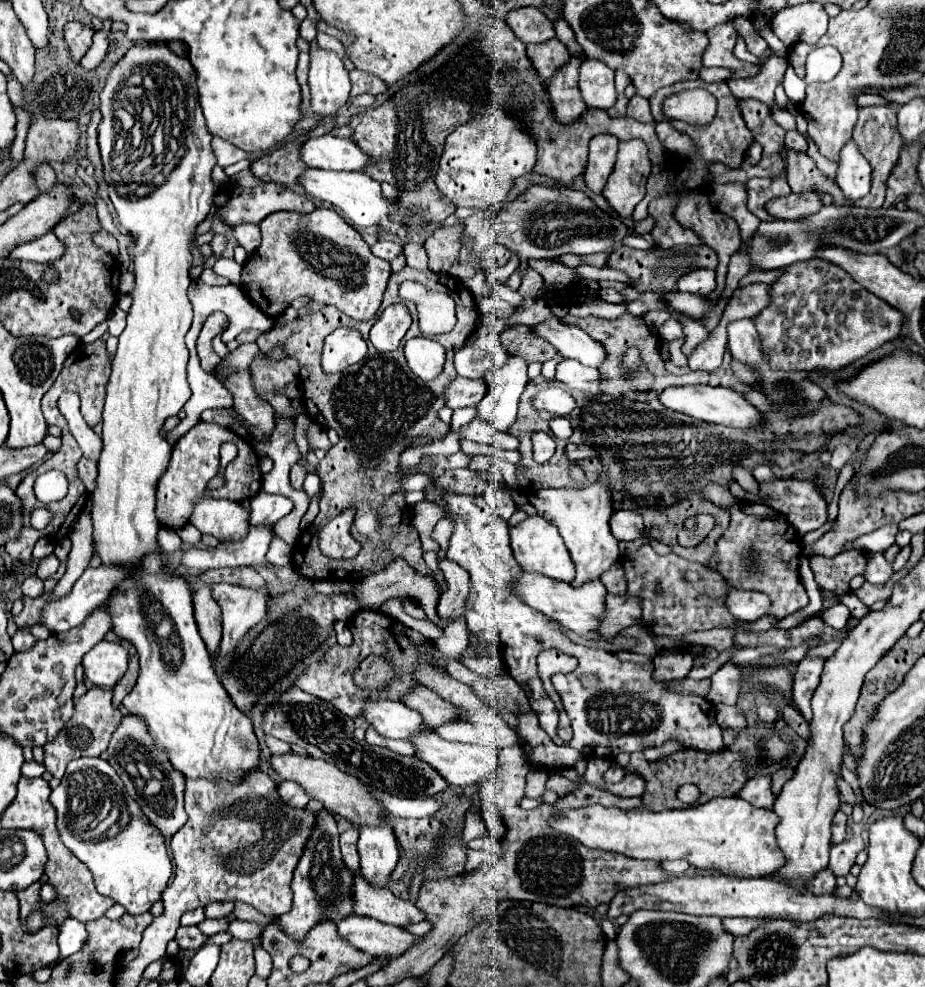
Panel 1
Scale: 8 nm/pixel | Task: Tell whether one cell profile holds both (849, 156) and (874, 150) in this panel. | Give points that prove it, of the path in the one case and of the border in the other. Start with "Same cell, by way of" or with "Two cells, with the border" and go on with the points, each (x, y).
Two cells, with the border (852, 139), (857, 143), (858, 149), (865, 155), (872, 168), (871, 191), (869, 195), (866, 195), (859, 201), (854, 201)

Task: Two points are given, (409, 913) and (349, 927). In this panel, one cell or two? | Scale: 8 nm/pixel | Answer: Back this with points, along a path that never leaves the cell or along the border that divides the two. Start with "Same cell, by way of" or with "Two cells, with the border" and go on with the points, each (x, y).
Two cells, with the border (354, 913), (358, 914), (359, 916), (368, 916), (369, 918), (380, 920), (385, 924), (392, 924), (393, 926), (400, 926), (401, 928), (405, 928)

